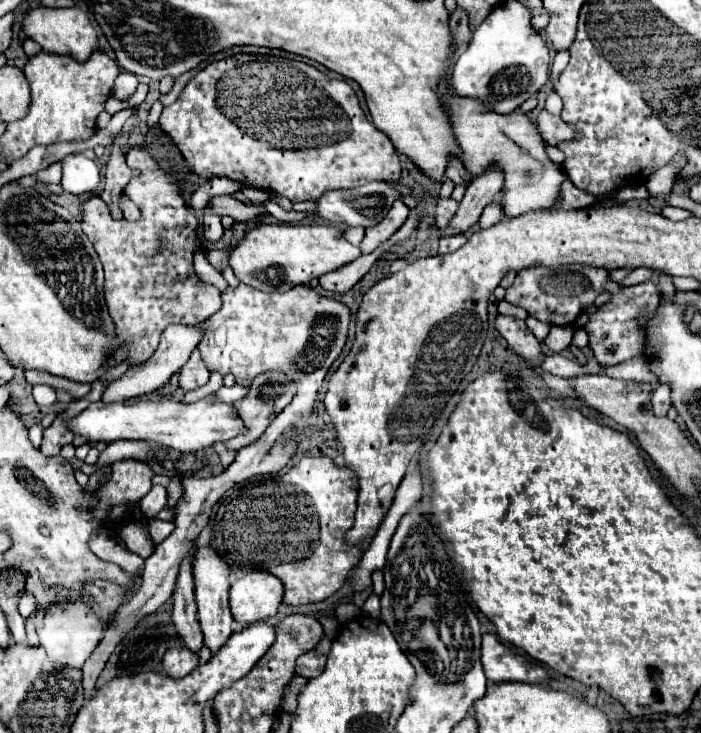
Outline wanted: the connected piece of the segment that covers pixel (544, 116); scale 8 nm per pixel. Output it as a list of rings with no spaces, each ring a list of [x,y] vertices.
[[[540,111],[538,113],[538,129],[544,137],[544,141],[548,145],[558,145],[562,141],[570,141],[576,135],[576,129],[572,125],[568,125],[566,121],[562,121],[562,117],[550,115],[548,111]]]

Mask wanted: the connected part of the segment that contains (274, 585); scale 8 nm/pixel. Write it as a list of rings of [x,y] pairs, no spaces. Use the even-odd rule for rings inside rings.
[[[250,571],[230,587],[230,609],[244,627],[276,615],[282,603],[282,581],[268,571]]]

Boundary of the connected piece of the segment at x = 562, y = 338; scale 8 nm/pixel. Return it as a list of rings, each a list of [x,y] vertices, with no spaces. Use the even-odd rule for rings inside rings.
[[[572,325],[552,327],[550,333],[548,333],[548,337],[544,339],[544,343],[546,343],[554,353],[560,353],[560,351],[564,351],[564,349],[570,347],[572,333],[574,333],[574,327],[572,327]]]

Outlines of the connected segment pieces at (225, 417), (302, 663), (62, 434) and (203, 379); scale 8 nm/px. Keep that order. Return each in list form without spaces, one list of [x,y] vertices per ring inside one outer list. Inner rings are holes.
[[[204,397],[196,403],[176,403],[176,401],[138,401],[138,403],[110,403],[104,405],[102,401],[92,403],[86,411],[82,411],[78,417],[68,421],[68,427],[82,437],[88,437],[90,443],[96,441],[104,441],[104,443],[112,443],[118,439],[142,439],[148,443],[160,443],[162,447],[172,447],[176,451],[200,451],[200,449],[208,449],[214,443],[224,443],[228,439],[232,439],[234,435],[240,435],[244,431],[242,427],[242,419],[238,419],[238,409],[220,401],[218,397]]]
[[[322,637],[320,643],[318,643],[318,647],[314,647],[312,651],[308,651],[306,655],[298,657],[296,675],[306,677],[306,679],[312,679],[312,677],[316,677],[318,673],[322,673],[324,667],[326,667],[328,653],[330,653],[330,645],[332,645],[332,641],[330,641],[328,637]]]
[[[54,419],[54,423],[44,429],[40,451],[44,455],[58,455],[62,445],[72,443],[74,437],[76,435],[72,431],[66,431],[66,423],[62,423],[62,419]]]
[[[196,349],[196,351],[190,355],[188,363],[186,363],[186,365],[180,369],[180,373],[178,373],[178,377],[180,377],[180,387],[182,387],[184,391],[198,389],[198,387],[202,387],[202,385],[208,383],[208,375],[210,375],[210,371],[206,369],[206,365],[204,365],[204,361],[202,361],[198,349]]]

